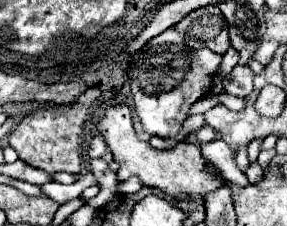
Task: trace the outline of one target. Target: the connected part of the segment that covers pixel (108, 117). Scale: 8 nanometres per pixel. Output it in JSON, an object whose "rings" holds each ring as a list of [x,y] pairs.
{"rings":[[[116,104],[112,108],[106,108],[102,118],[98,120],[98,130],[100,130],[104,142],[108,144],[110,152],[114,154],[114,160],[120,164],[118,180],[122,180],[120,176],[124,176],[124,180],[130,176],[138,176],[144,186],[160,188],[174,198],[204,196],[204,194],[226,184],[222,178],[216,178],[206,170],[206,162],[204,162],[200,148],[196,144],[178,142],[170,150],[156,150],[148,142],[138,140],[134,126],[132,126],[130,108],[126,104]]]}

